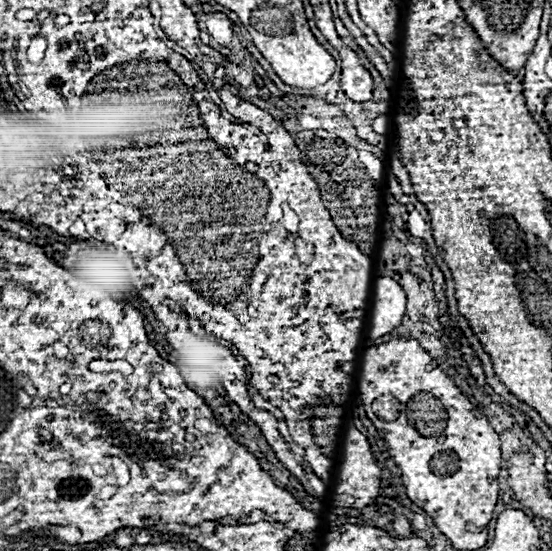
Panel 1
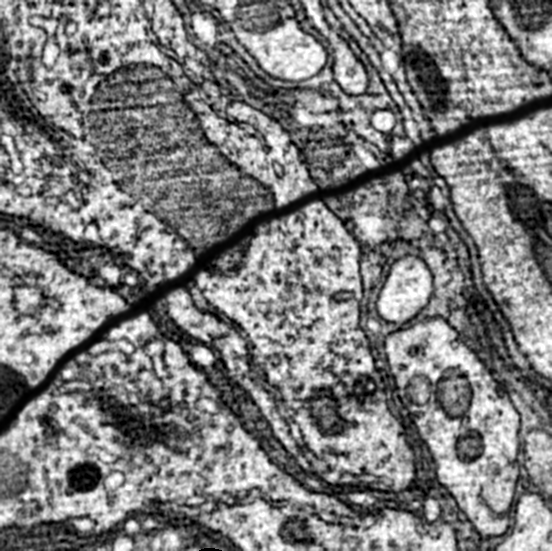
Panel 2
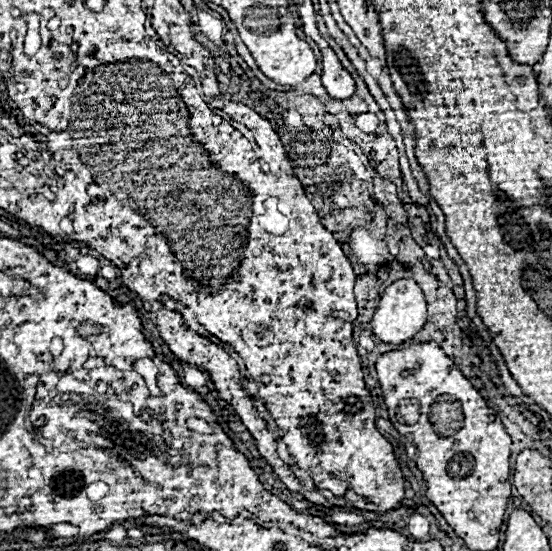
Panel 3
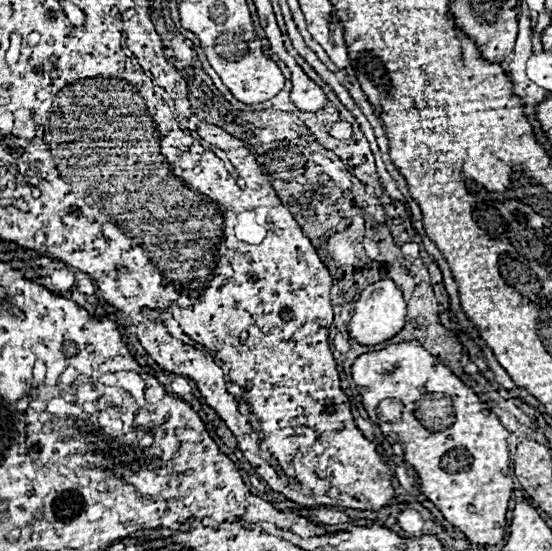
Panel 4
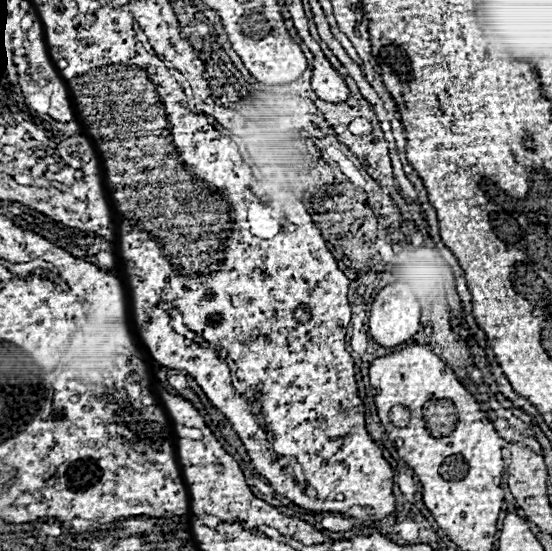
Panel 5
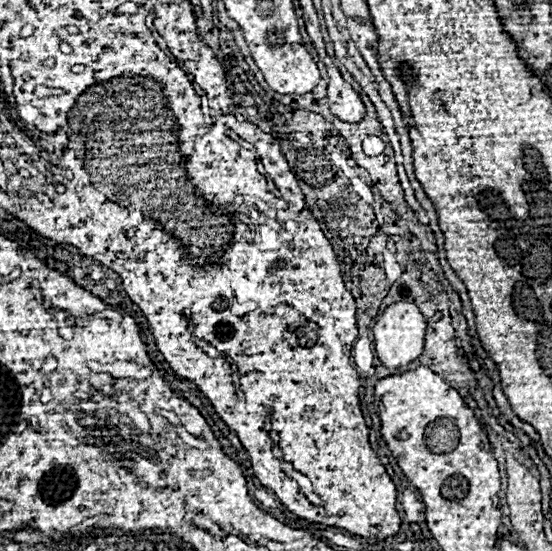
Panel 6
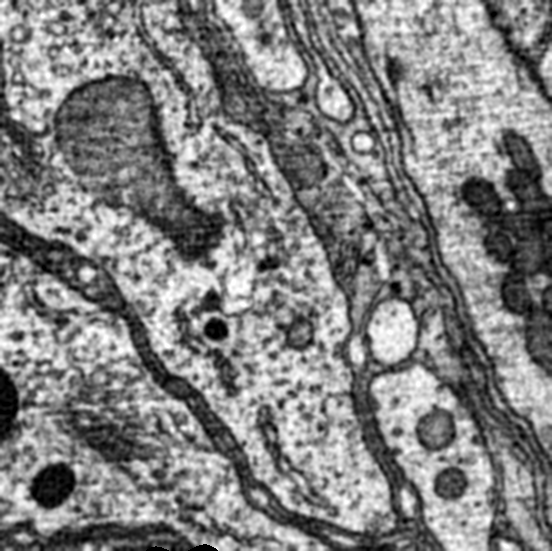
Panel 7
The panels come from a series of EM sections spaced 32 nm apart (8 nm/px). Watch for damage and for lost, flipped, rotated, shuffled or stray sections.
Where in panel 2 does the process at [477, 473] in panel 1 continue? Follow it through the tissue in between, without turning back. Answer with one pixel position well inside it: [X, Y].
[466, 398]

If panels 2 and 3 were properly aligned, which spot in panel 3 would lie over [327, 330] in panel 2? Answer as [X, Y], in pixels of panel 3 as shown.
[317, 346]

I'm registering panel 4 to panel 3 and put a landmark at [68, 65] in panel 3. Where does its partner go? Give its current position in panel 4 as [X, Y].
[48, 78]

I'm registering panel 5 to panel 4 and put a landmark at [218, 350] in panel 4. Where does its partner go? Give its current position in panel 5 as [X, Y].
[224, 348]

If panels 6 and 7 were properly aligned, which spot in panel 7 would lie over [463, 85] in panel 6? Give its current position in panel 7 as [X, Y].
[451, 81]

